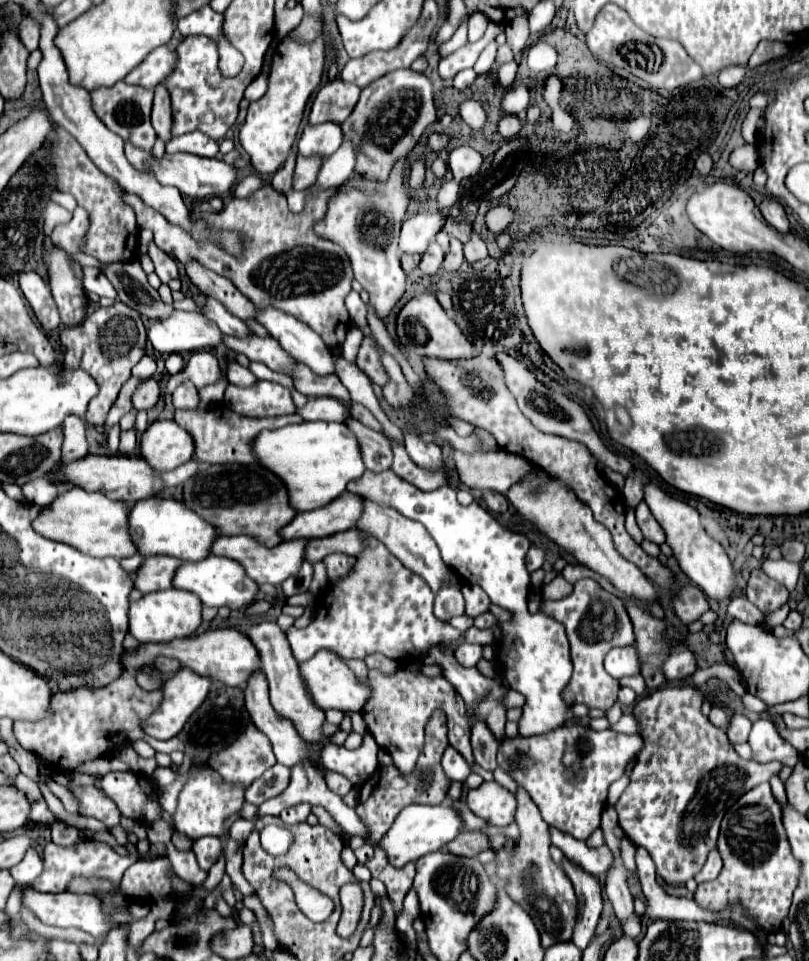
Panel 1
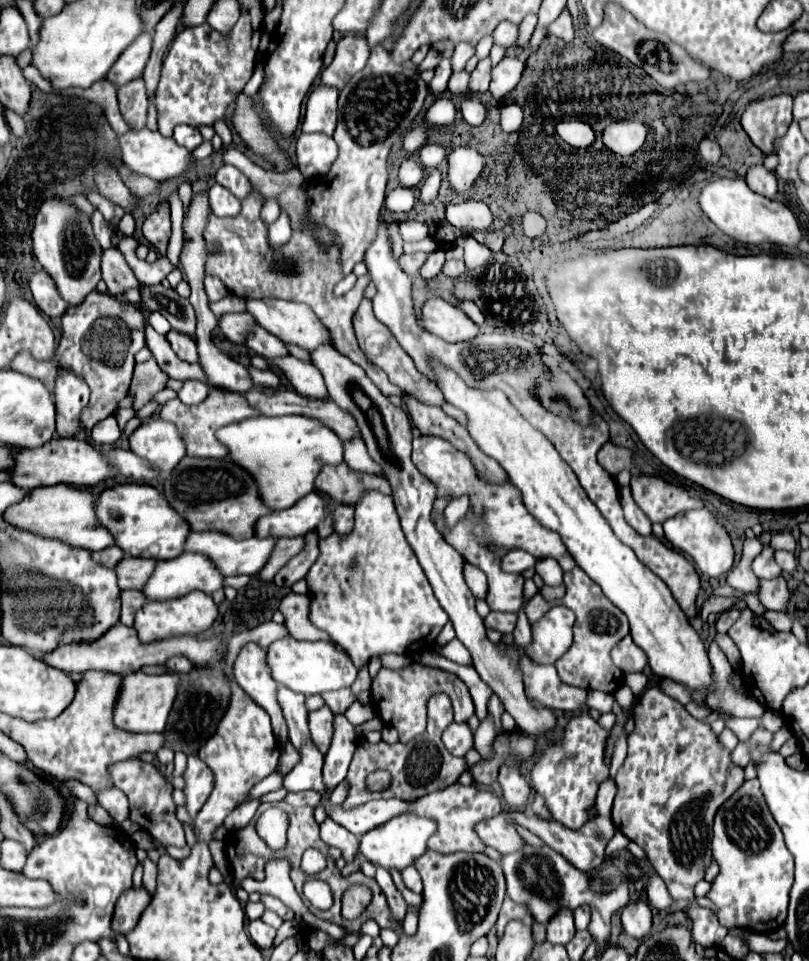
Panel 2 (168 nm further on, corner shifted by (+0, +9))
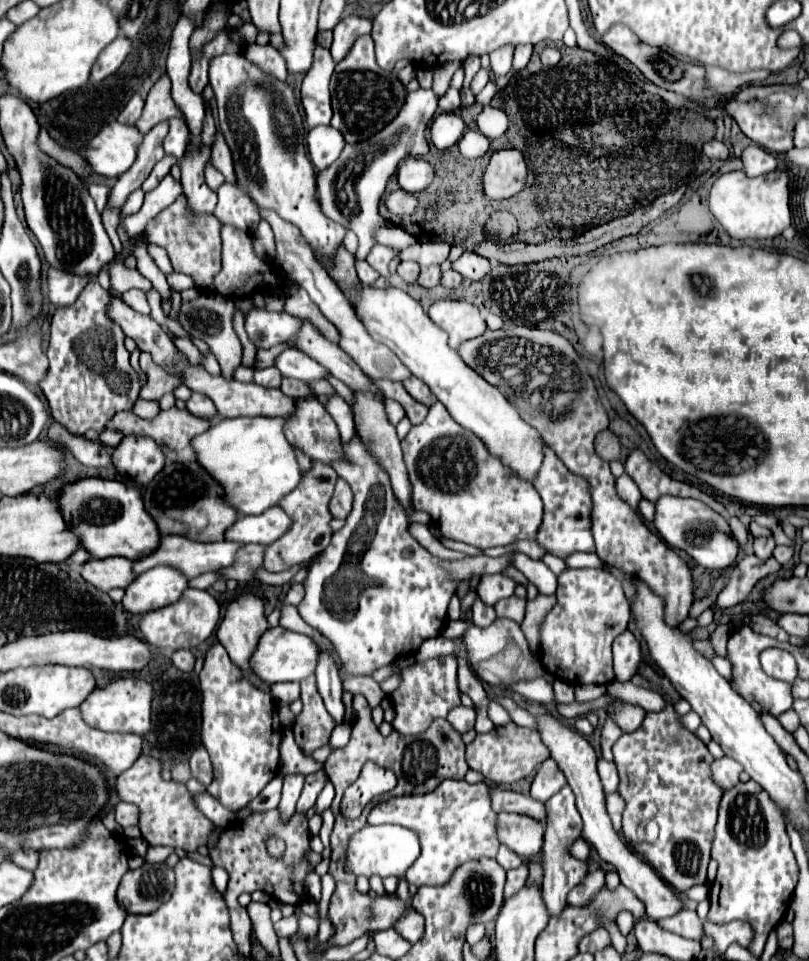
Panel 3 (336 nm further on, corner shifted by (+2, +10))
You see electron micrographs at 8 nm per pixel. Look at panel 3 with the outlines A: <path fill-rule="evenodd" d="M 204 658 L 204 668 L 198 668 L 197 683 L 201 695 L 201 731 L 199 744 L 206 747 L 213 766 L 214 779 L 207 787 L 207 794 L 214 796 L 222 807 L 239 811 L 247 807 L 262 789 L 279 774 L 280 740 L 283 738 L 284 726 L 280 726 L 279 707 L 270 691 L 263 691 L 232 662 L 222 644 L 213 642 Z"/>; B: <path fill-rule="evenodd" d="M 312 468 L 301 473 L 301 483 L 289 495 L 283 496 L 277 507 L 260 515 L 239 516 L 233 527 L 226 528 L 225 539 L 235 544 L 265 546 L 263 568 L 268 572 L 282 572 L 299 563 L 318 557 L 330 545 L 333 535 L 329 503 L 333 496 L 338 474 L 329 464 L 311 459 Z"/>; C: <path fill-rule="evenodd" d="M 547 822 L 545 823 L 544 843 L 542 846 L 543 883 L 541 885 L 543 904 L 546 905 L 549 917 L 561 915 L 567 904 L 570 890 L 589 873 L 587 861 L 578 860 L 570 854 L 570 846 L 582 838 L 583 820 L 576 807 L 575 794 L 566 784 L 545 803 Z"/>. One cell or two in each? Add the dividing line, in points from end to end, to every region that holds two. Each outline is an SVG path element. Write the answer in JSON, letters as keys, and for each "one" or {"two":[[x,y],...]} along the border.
{"A":"one","B":{"two":[[277,507],[280,507],[289,515],[292,522],[282,535],[265,546]]},"C":"one"}

